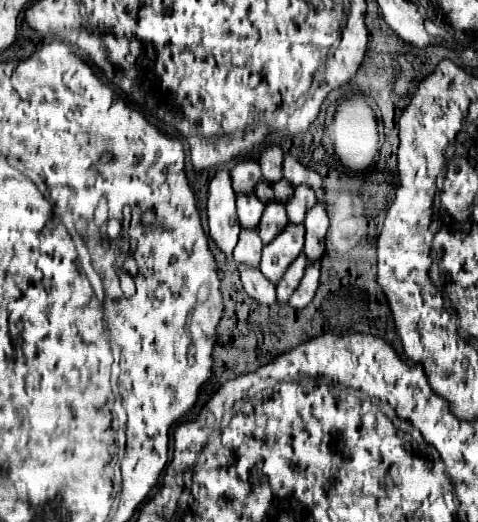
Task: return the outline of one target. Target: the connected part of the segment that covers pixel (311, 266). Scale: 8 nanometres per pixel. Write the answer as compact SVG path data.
M309 261L307 263L305 275L303 275L297 291L289 299L291 307L303 309L303 307L307 307L311 303L311 299L313 299L313 295L317 291L317 285L319 285L319 267L321 267L319 261Z

